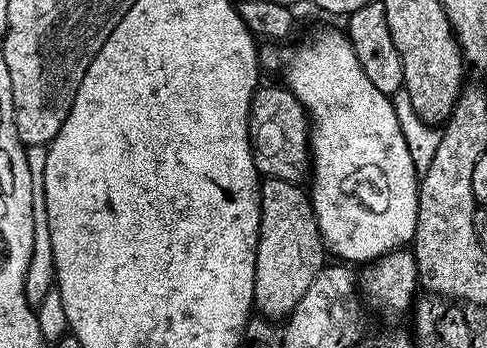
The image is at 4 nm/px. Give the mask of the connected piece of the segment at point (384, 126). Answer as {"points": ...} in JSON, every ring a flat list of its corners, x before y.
{"points":[[341,29,322,30,307,42,288,46,263,45,260,66,263,71,282,69,281,81,306,110,310,123,308,162,312,167,308,197,314,205,314,215,327,251,346,264,369,264,388,252,413,243,420,174,417,169,414,171,414,158,410,155,406,134,398,123,398,114,390,103,393,101,368,80,364,68,360,68,360,60,356,60,349,38]]}

